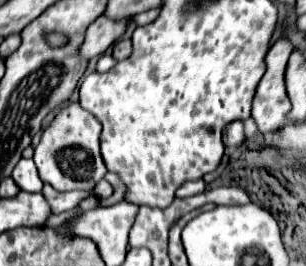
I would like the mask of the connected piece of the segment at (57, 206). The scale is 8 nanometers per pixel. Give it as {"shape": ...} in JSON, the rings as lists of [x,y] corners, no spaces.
{"shape":[[[45,184],[43,186],[43,196],[49,200],[49,204],[53,204],[53,212],[61,214],[65,210],[75,208],[77,204],[81,204],[85,198],[91,196],[91,192],[87,190],[71,190],[71,192],[57,192],[53,186]]]}

